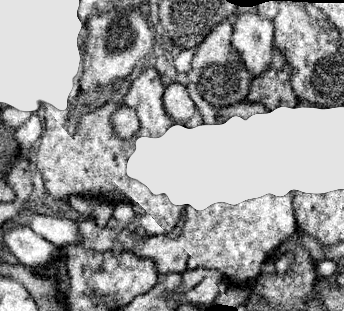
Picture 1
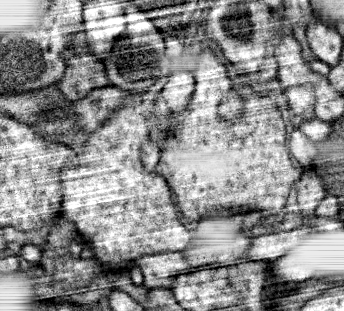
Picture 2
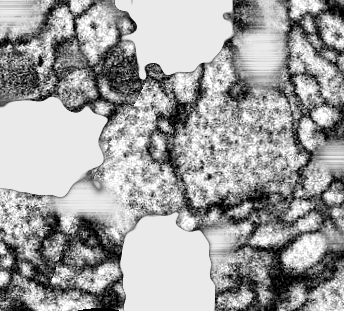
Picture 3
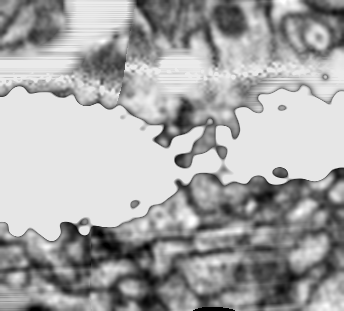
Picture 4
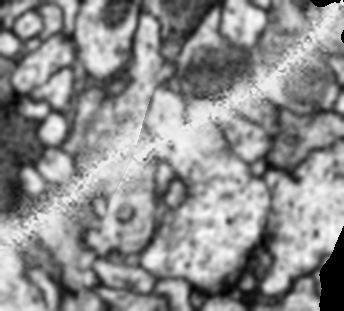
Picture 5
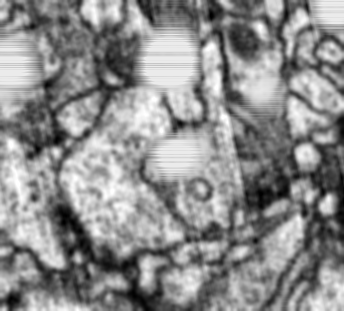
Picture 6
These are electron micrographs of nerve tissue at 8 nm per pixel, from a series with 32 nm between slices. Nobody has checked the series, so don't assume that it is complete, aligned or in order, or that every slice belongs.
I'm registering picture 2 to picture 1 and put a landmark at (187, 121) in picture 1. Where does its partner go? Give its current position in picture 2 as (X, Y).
(169, 106)

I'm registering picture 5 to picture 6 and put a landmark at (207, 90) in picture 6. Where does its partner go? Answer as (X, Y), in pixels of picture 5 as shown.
(152, 65)

